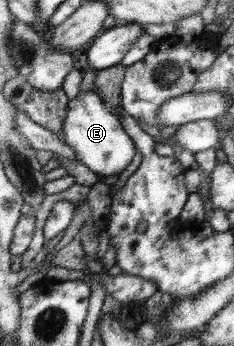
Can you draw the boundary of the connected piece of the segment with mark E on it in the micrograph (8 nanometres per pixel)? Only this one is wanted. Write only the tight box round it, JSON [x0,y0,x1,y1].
[62,91,137,181]

